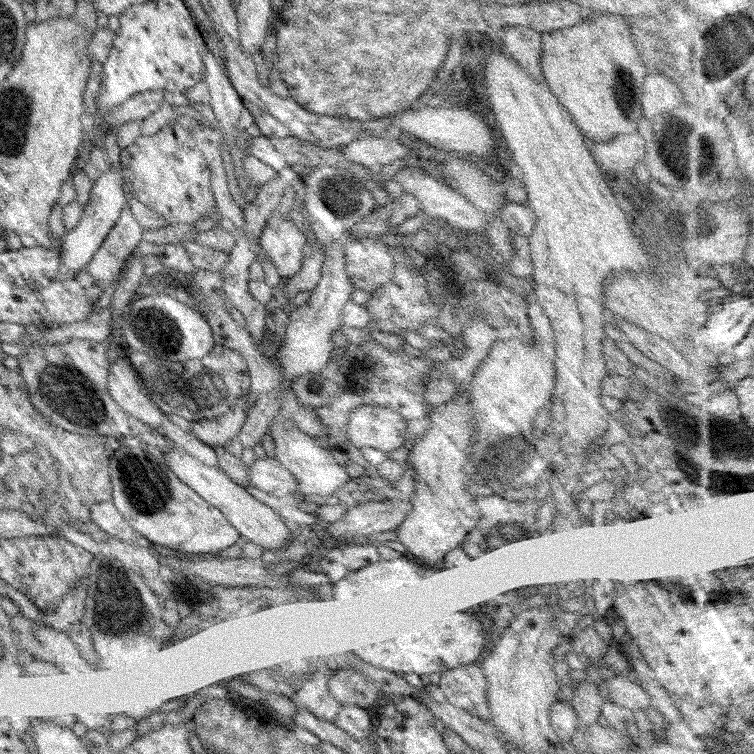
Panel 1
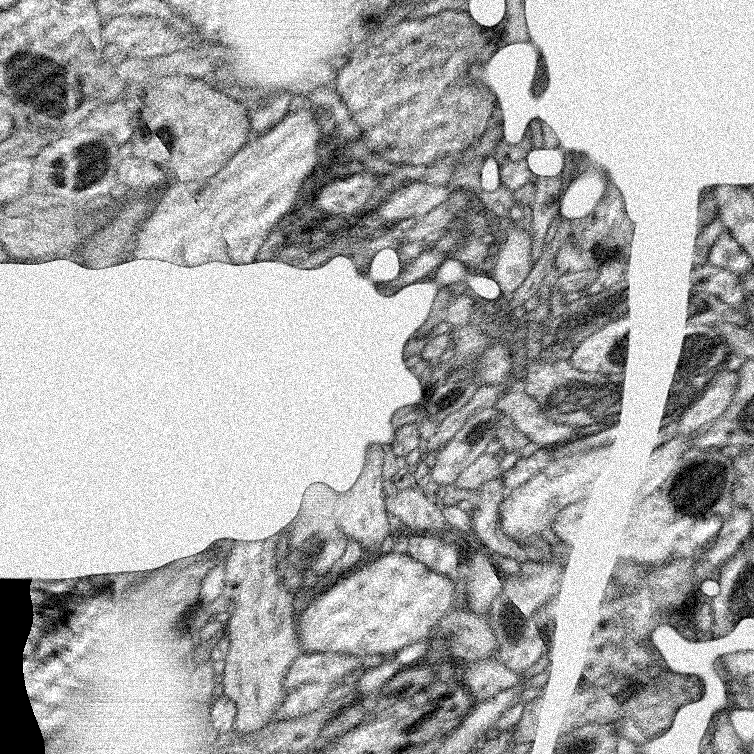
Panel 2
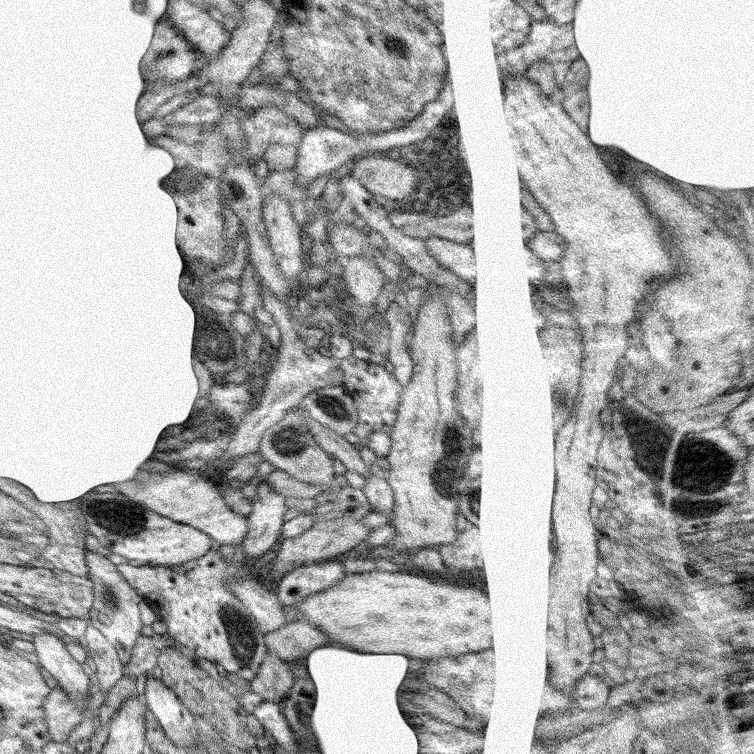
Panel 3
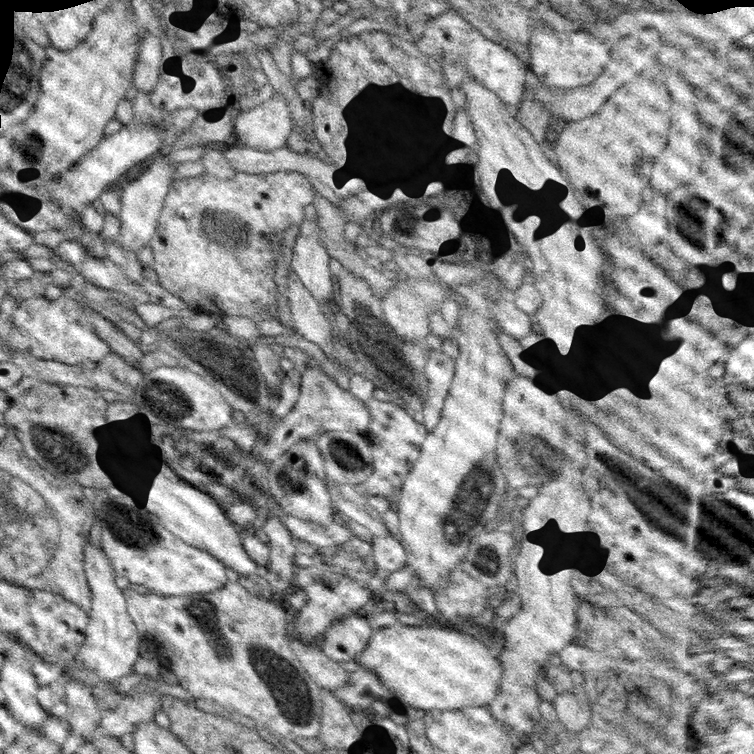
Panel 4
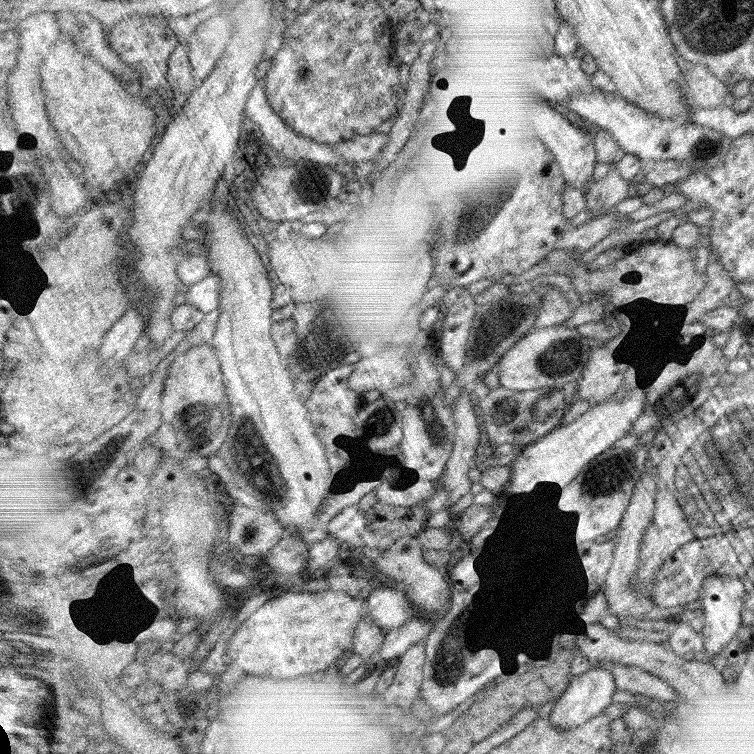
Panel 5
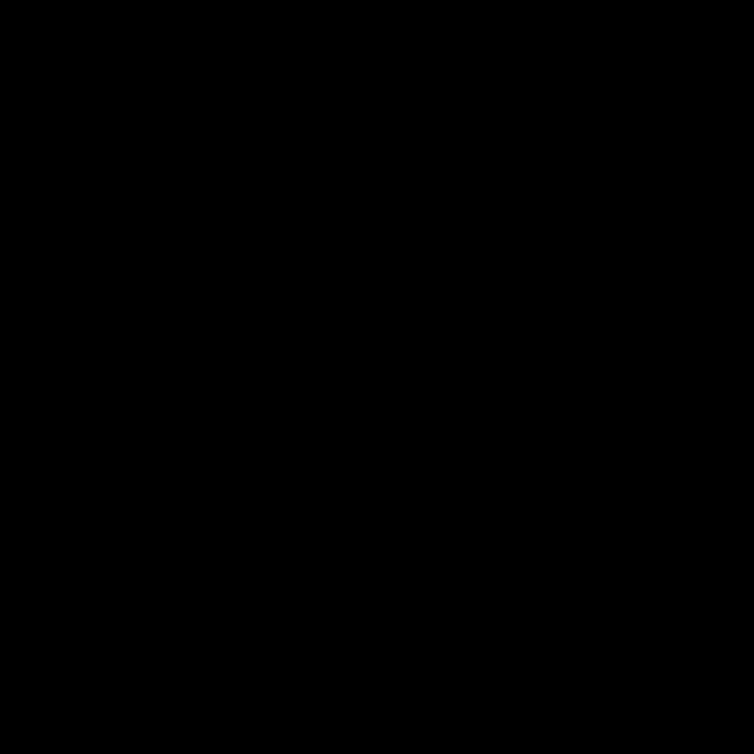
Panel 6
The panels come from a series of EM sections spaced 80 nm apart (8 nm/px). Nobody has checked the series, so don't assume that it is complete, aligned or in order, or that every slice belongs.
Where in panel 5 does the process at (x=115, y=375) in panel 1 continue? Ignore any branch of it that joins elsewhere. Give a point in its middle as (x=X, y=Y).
(x=604, y=374)

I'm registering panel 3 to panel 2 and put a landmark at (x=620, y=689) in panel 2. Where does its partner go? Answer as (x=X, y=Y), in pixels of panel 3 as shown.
(x=205, y=667)

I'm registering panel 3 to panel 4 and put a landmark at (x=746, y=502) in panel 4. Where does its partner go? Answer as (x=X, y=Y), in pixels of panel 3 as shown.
(x=725, y=436)

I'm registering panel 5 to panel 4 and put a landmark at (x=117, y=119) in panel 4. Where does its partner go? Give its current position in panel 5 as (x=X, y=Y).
(x=595, y=71)

